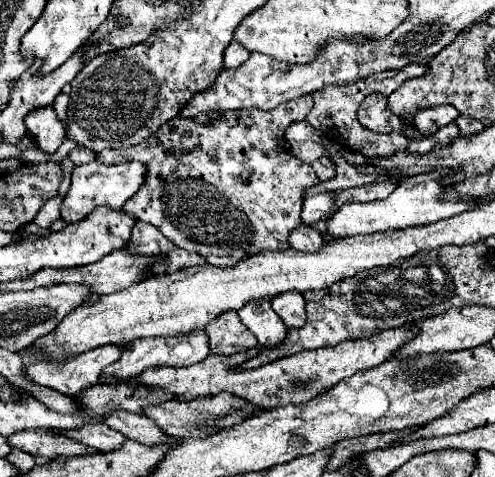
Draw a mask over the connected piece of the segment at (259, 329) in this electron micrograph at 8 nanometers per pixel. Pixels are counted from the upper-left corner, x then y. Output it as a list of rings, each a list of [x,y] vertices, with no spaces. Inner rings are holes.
[[[257,300],[257,304],[247,304],[237,314],[241,316],[241,322],[257,336],[261,346],[277,346],[287,336],[285,324],[273,312],[269,302]]]

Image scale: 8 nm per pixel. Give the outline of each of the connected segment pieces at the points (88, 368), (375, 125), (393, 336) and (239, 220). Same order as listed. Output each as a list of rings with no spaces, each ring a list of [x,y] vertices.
[[[99,346],[65,362],[37,362],[27,366],[27,378],[41,386],[49,386],[65,396],[77,396],[81,388],[97,384],[101,370],[119,360],[121,348]]]
[[[367,96],[359,106],[359,122],[373,132],[399,132],[399,116],[387,110],[387,96]]]
[[[403,324],[399,328],[387,328],[387,330],[381,330],[381,332],[375,332],[373,336],[369,338],[357,338],[357,340],[345,340],[333,348],[317,348],[317,350],[309,350],[309,352],[297,352],[293,356],[287,356],[287,358],[281,358],[281,360],[275,360],[275,362],[269,362],[269,364],[263,364],[261,368],[253,368],[253,370],[237,370],[237,366],[241,366],[243,362],[247,362],[249,358],[257,356],[261,352],[261,348],[251,348],[247,352],[239,352],[239,354],[233,354],[233,356],[217,356],[217,354],[209,354],[205,360],[197,362],[197,364],[191,364],[191,366],[185,366],[185,368],[149,368],[149,372],[143,372],[143,376],[137,376],[133,380],[137,380],[139,384],[153,384],[153,386],[159,386],[159,388],[165,388],[165,390],[171,390],[177,394],[177,400],[195,400],[197,396],[205,396],[205,394],[213,394],[213,392],[233,392],[245,400],[249,400],[251,404],[257,404],[259,408],[263,410],[271,410],[271,408],[277,408],[277,406],[285,406],[285,404],[305,404],[309,400],[313,400],[315,396],[331,390],[335,384],[339,384],[343,378],[347,376],[353,376],[355,372],[359,370],[369,370],[369,368],[375,368],[379,366],[381,362],[389,360],[405,342],[409,342],[411,338],[417,336],[417,328],[415,324]]]
[[[307,94],[269,112],[257,108],[221,112],[219,118],[207,126],[197,124],[191,118],[175,116],[145,142],[129,148],[99,152],[97,160],[103,164],[141,160],[149,168],[149,180],[145,180],[145,188],[141,188],[133,200],[127,200],[125,212],[133,212],[137,220],[153,224],[175,246],[201,254],[209,264],[233,264],[233,260],[241,260],[241,256],[253,256],[253,252],[261,252],[261,248],[289,248],[287,236],[297,224],[301,224],[305,190],[317,186],[319,178],[309,164],[297,160],[287,150],[283,134],[291,122],[305,120],[311,108],[313,96]]]

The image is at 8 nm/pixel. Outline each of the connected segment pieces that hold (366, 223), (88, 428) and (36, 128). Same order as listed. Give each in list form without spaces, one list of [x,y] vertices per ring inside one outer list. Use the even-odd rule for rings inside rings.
[[[429,172],[425,176],[413,176],[413,180],[401,180],[401,184],[389,194],[385,200],[373,200],[373,202],[351,202],[343,204],[335,210],[333,218],[327,222],[327,236],[331,238],[345,238],[345,236],[357,236],[357,234],[375,234],[375,232],[389,232],[389,230],[401,230],[409,226],[421,226],[431,224],[449,216],[455,216],[457,212],[465,212],[467,208],[475,208],[475,202],[441,202],[441,172]]]
[[[85,424],[85,428],[79,428],[77,432],[61,432],[63,436],[69,436],[73,440],[81,440],[87,446],[99,448],[101,452],[111,452],[115,448],[121,448],[127,440],[121,432],[109,428],[107,424]]]
[[[51,106],[39,108],[39,112],[31,112],[31,116],[25,118],[25,124],[37,150],[45,154],[53,154],[65,140],[65,126],[59,122]]]

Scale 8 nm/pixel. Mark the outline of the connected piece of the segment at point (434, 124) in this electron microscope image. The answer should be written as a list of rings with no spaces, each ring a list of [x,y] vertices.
[[[441,106],[441,108],[425,108],[425,112],[417,112],[415,114],[415,128],[423,134],[435,134],[441,126],[447,126],[451,122],[455,122],[459,116],[457,108],[453,106]]]

